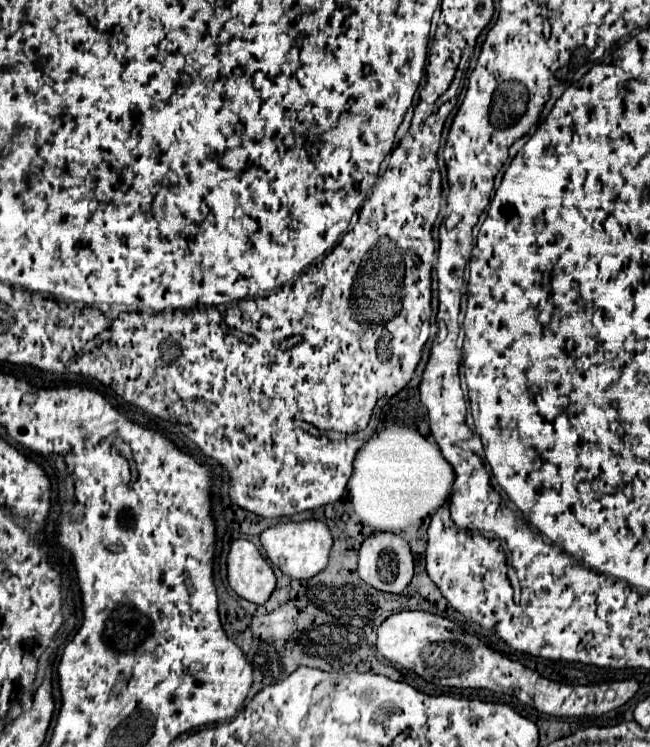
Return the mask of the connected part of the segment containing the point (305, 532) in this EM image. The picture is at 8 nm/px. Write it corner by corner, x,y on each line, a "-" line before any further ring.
305,520
305,522
279,522
275,526
269,526
265,532
261,532
261,544
269,556
269,560
289,578
311,578
319,574
327,566
329,550
333,544
331,532
325,522
321,520

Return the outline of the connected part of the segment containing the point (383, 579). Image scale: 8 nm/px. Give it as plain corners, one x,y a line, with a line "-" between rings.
379,532
375,536
369,536
367,540
363,540
363,544
359,548
357,572
359,572
361,580
371,584
373,588
377,588
381,592
389,592
389,594
401,594
415,572
411,548
401,536
391,534
391,532

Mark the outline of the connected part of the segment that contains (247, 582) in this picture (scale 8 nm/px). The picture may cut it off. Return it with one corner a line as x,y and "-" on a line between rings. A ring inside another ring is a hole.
245,538
231,542
227,556
229,586
249,602
265,602
275,588
275,574
261,552

